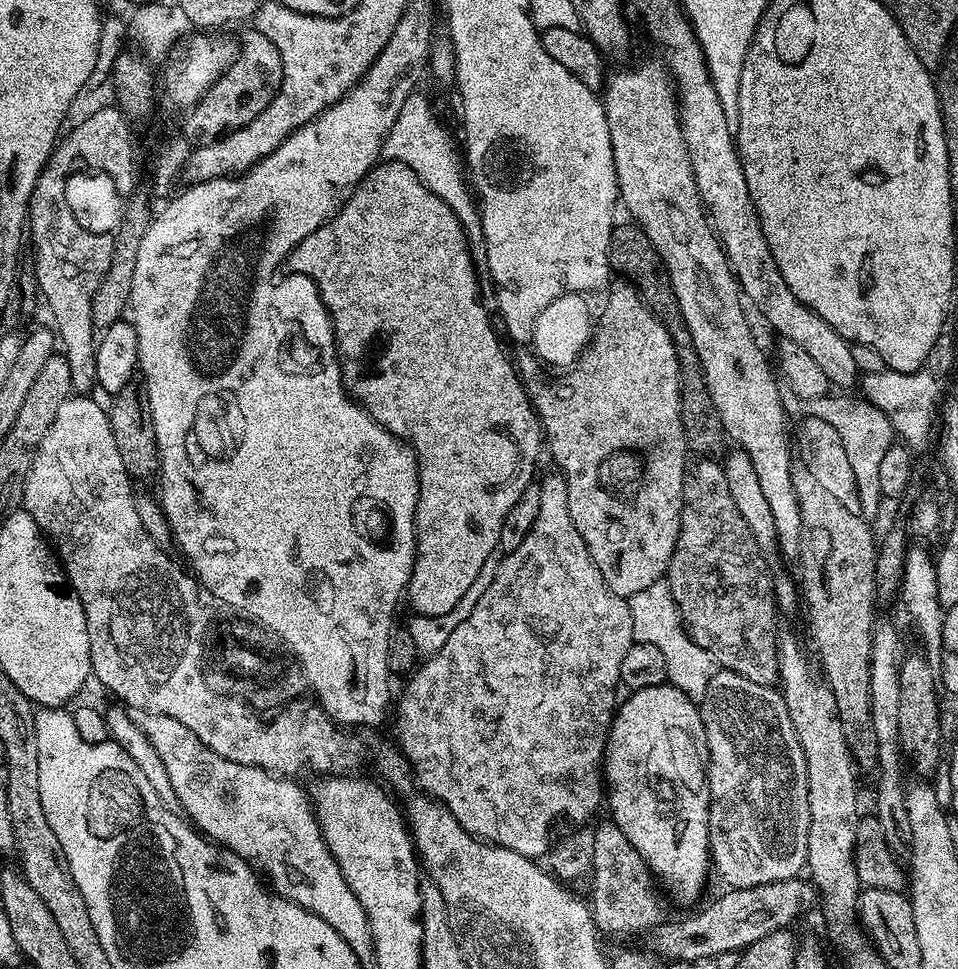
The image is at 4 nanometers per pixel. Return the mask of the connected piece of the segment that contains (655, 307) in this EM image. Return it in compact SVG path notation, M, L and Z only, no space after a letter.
M631 222L617 223L610 238L608 239L608 264L614 273L615 279L625 280L627 287L641 301L648 300L646 311L648 319L660 329L667 337L666 343L673 353L680 355L684 364L692 364L694 353L692 351L692 340L686 330L686 322L682 318L680 308L676 305L676 298L669 287L669 281L665 275L665 268L660 257L656 255L655 249L648 243L648 238L639 228L635 228Z

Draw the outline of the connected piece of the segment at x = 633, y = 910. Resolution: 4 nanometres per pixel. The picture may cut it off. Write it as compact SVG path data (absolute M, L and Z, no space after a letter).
M604 818L604 821L592 832L590 876L591 872L592 920L605 937L606 935L636 936L639 932L644 934L661 922L661 893L654 883L654 877L644 865L644 859L630 846L626 834L618 830L618 826L611 818Z

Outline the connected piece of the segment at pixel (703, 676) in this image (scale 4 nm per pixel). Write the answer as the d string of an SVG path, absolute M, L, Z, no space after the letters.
M667 579L654 582L654 586L646 586L646 590L638 590L638 594L627 597L627 602L633 633L640 635L641 632L644 635L641 637L646 638L647 643L662 650L662 658L666 658L668 680L691 700L700 701L706 694L706 686L712 677L714 661L711 654L694 643L689 636L683 620L680 619L680 611L676 608Z

